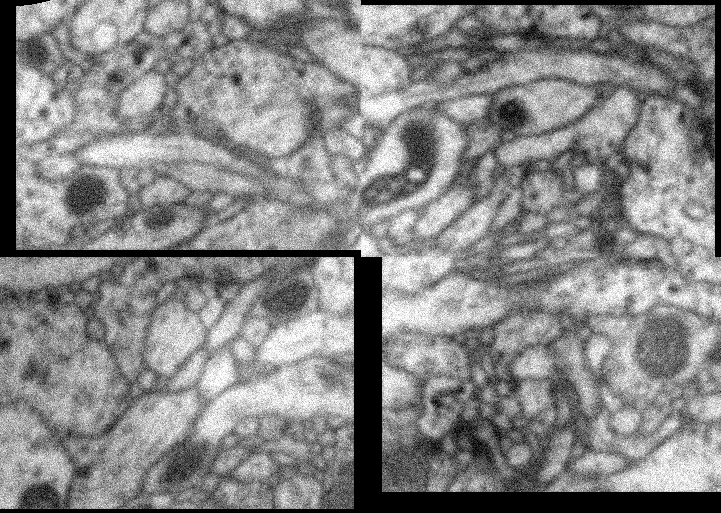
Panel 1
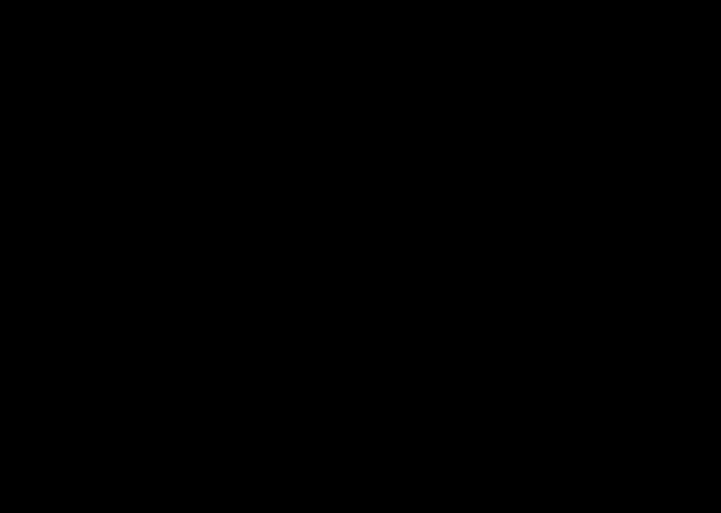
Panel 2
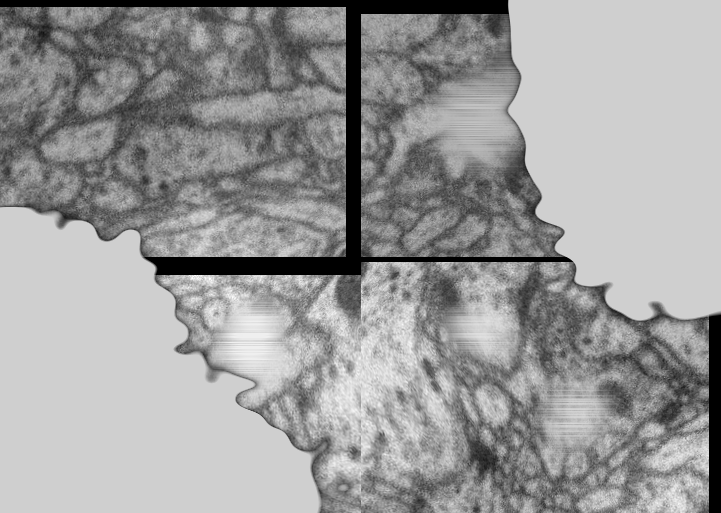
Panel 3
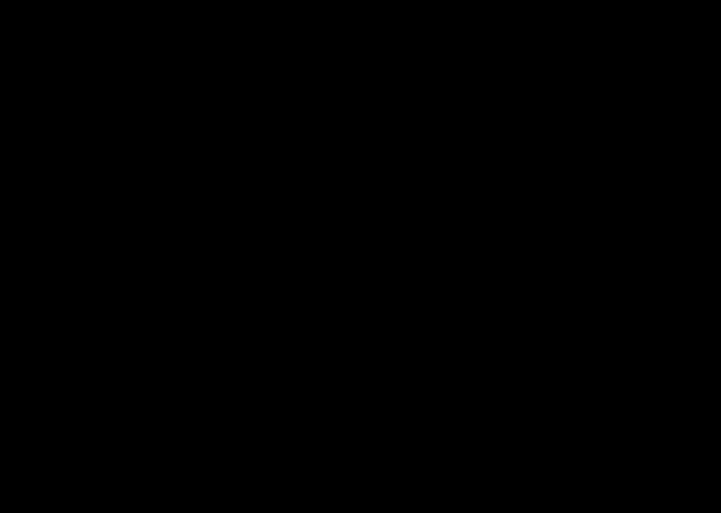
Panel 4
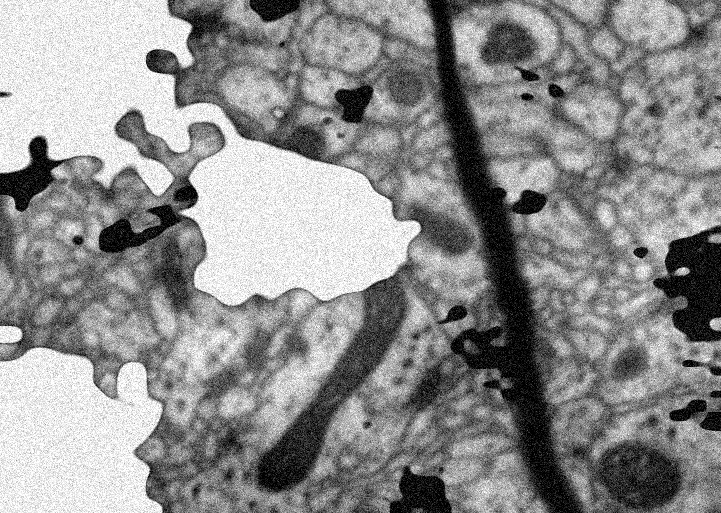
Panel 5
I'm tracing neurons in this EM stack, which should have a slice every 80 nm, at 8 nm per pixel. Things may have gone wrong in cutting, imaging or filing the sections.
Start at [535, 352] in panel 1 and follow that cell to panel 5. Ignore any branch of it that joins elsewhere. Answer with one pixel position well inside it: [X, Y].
[236, 401]

